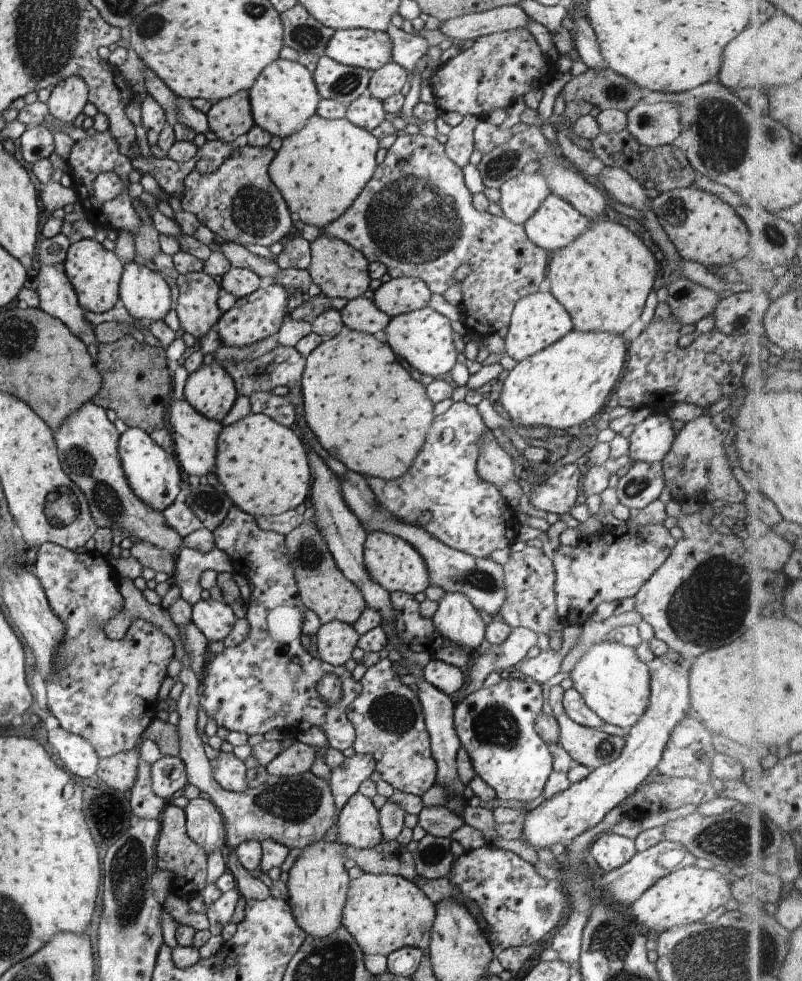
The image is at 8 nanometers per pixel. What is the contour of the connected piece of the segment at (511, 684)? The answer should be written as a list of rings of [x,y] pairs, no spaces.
[[[519,677],[501,679],[494,686],[479,688],[467,694],[460,702],[455,702],[454,724],[461,746],[466,749],[475,773],[496,792],[502,800],[530,802],[538,798],[553,771],[553,760],[548,744],[536,732],[535,722],[542,711],[544,698],[542,687],[531,678]]]

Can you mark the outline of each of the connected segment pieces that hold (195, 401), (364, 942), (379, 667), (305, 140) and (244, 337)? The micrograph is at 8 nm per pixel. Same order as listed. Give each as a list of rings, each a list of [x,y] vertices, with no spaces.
[[[218,362],[189,373],[183,395],[200,414],[219,423],[239,397],[233,378]]]
[[[364,873],[349,882],[341,925],[352,935],[364,955],[384,955],[387,957],[402,947],[416,947],[426,952],[436,915],[437,906],[422,892],[418,885],[403,876]]]
[[[387,659],[365,670],[361,691],[347,708],[347,717],[355,728],[356,753],[371,754],[375,771],[395,790],[421,797],[437,780],[437,762],[431,751],[429,732],[419,696],[400,681],[396,665]]]
[[[314,113],[301,129],[284,138],[281,148],[275,151],[275,157],[270,163],[269,175],[282,193],[289,211],[292,214],[296,212],[304,224],[311,224],[322,230],[348,210],[372,178],[377,167],[375,158],[379,149],[378,141],[370,131],[353,125],[346,117],[325,119]]]
[[[273,284],[237,299],[230,310],[221,314],[215,326],[224,346],[248,346],[276,334],[282,326],[290,292],[282,285]]]

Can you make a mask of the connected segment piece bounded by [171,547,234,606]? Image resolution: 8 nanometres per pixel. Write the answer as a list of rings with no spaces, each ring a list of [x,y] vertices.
[[[183,547],[175,557],[175,572],[171,580],[180,586],[181,597],[191,606],[202,598],[200,593],[203,588],[200,586],[199,578],[205,570],[234,573],[229,556],[218,548],[203,553]]]

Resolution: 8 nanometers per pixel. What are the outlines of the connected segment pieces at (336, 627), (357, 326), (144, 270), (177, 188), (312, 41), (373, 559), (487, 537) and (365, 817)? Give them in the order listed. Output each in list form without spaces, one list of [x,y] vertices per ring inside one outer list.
[[[333,620],[320,625],[316,638],[320,659],[336,666],[346,664],[352,658],[352,651],[357,646],[359,634],[353,625]]]
[[[363,296],[348,301],[339,313],[346,329],[362,331],[366,334],[382,332],[391,319],[372,300]]]
[[[131,261],[119,280],[119,298],[138,321],[159,321],[172,308],[169,284],[158,271]]]
[[[140,154],[134,155],[131,163],[141,176],[151,174],[164,192],[181,199],[184,192],[183,180],[196,168],[197,156],[186,162],[177,163],[168,156],[156,158],[155,156],[144,157]]]
[[[294,5],[280,14],[284,44],[300,54],[322,56],[328,41],[335,33],[333,28],[318,22],[302,5]]]
[[[384,531],[369,533],[363,546],[363,557],[364,566],[371,579],[389,593],[402,591],[414,596],[418,592],[425,591],[431,584],[422,555],[409,542],[400,537],[386,534]]]
[[[465,401],[453,403],[446,412],[432,419],[424,444],[408,472],[392,480],[364,477],[375,494],[377,503],[385,508],[386,513],[410,525],[418,525],[417,518],[422,512],[431,512],[431,522],[424,527],[427,532],[440,542],[476,558],[486,559],[493,550],[510,547],[516,542],[521,527],[515,509],[507,504],[496,485],[478,476],[479,440],[486,429],[476,406],[469,405]]]
[[[360,792],[354,793],[343,806],[336,823],[337,840],[343,845],[357,849],[377,848],[383,840],[379,823],[379,810],[374,807],[371,798]]]

